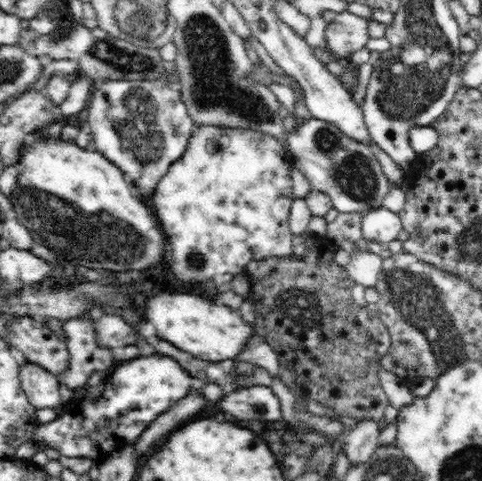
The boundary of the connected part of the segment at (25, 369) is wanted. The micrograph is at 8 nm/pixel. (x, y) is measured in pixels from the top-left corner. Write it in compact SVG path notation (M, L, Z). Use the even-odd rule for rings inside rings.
M28 361L20 363L19 380L28 401L35 408L61 409L64 405L57 377L41 365Z

